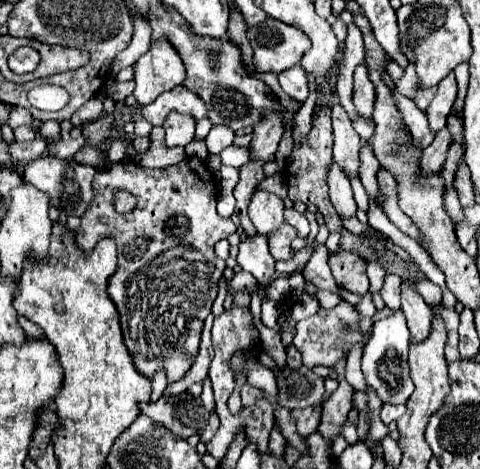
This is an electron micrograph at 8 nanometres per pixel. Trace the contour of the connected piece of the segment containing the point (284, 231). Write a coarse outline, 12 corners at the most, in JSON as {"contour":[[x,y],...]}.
{"contour":[[284,223],[268,237],[278,261],[292,259],[296,231]]}

